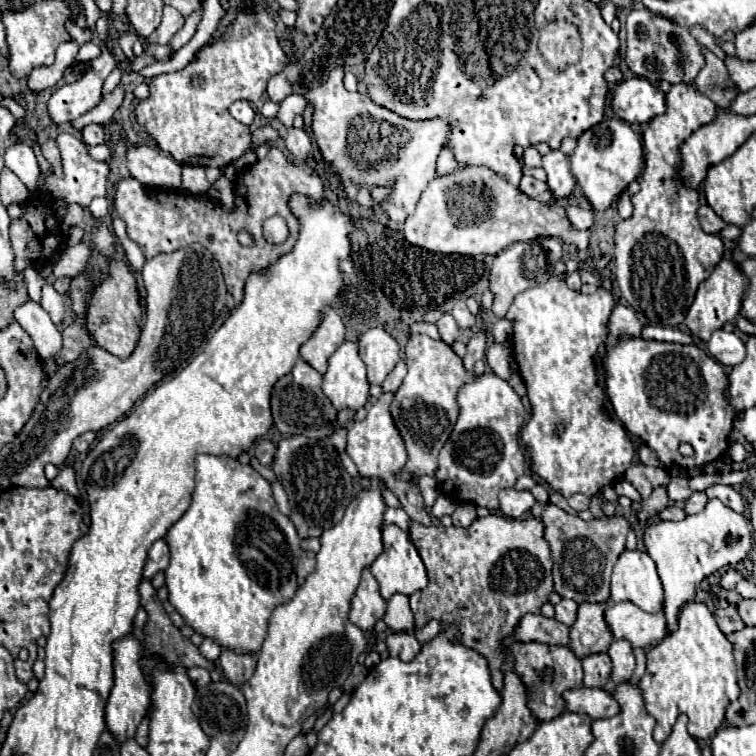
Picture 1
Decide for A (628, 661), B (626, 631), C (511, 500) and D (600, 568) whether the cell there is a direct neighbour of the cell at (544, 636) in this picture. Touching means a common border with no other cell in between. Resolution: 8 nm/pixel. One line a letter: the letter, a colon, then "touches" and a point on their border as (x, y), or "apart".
A: apart
B: apart
C: apart
D: apart

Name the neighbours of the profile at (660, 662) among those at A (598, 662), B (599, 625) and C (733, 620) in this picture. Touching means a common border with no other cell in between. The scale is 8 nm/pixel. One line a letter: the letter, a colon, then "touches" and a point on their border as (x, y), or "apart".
A: apart
B: apart
C: touches (716, 623)

